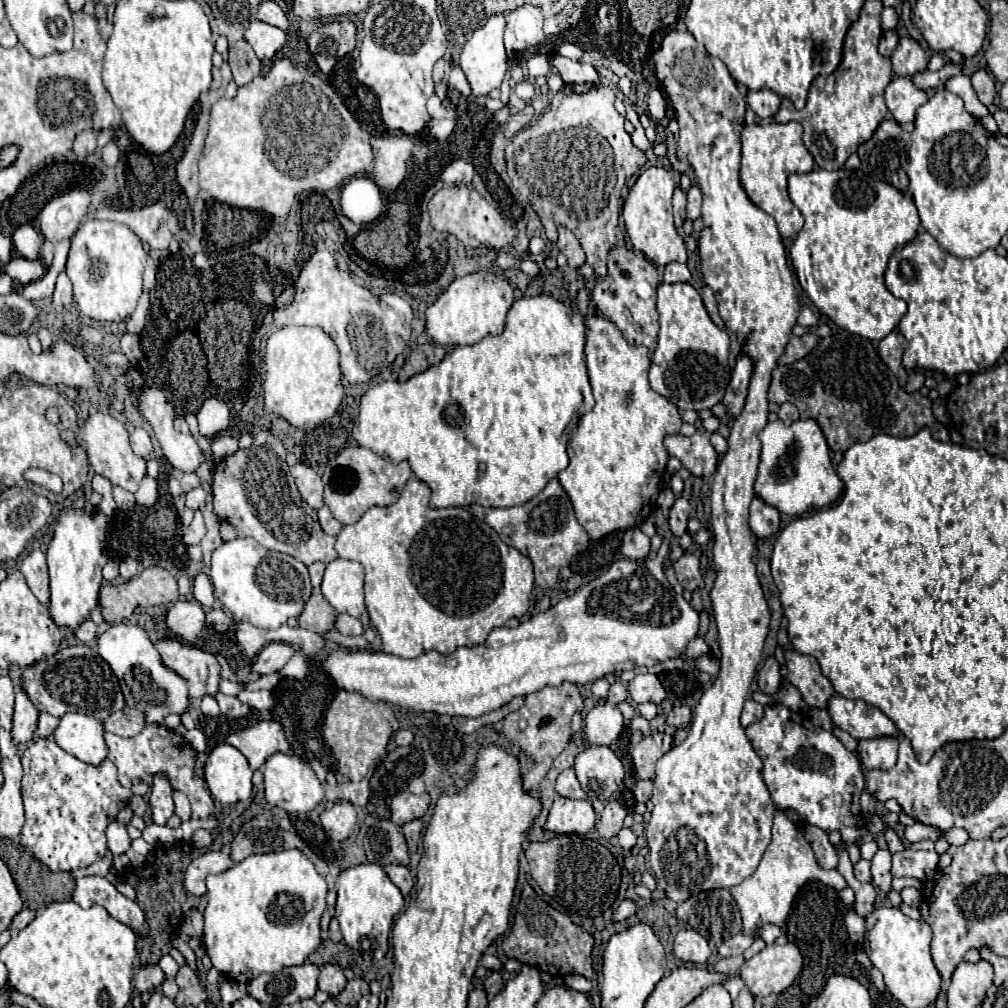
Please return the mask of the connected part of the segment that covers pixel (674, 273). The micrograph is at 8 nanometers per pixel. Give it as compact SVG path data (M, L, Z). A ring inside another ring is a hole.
M669 263L669 265L665 267L663 279L665 279L665 283L679 283L679 281L689 281L689 279L691 279L691 273L689 273L687 265L683 265L683 263Z

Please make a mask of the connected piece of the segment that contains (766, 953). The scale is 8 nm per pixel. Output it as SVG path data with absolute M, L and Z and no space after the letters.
M767 945L761 953L743 963L739 975L753 997L781 993L801 973L803 957L797 945Z

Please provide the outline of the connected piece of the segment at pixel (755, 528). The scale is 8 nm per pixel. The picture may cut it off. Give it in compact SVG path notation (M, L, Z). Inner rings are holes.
M755 495L749 509L749 527L757 537L771 537L779 529L779 511Z

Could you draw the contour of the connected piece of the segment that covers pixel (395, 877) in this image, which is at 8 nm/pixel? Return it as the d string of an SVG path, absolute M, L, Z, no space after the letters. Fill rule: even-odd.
M385 865L383 869L389 875L389 879L401 889L401 893L409 895L409 891L413 889L413 877L409 869L405 865Z

